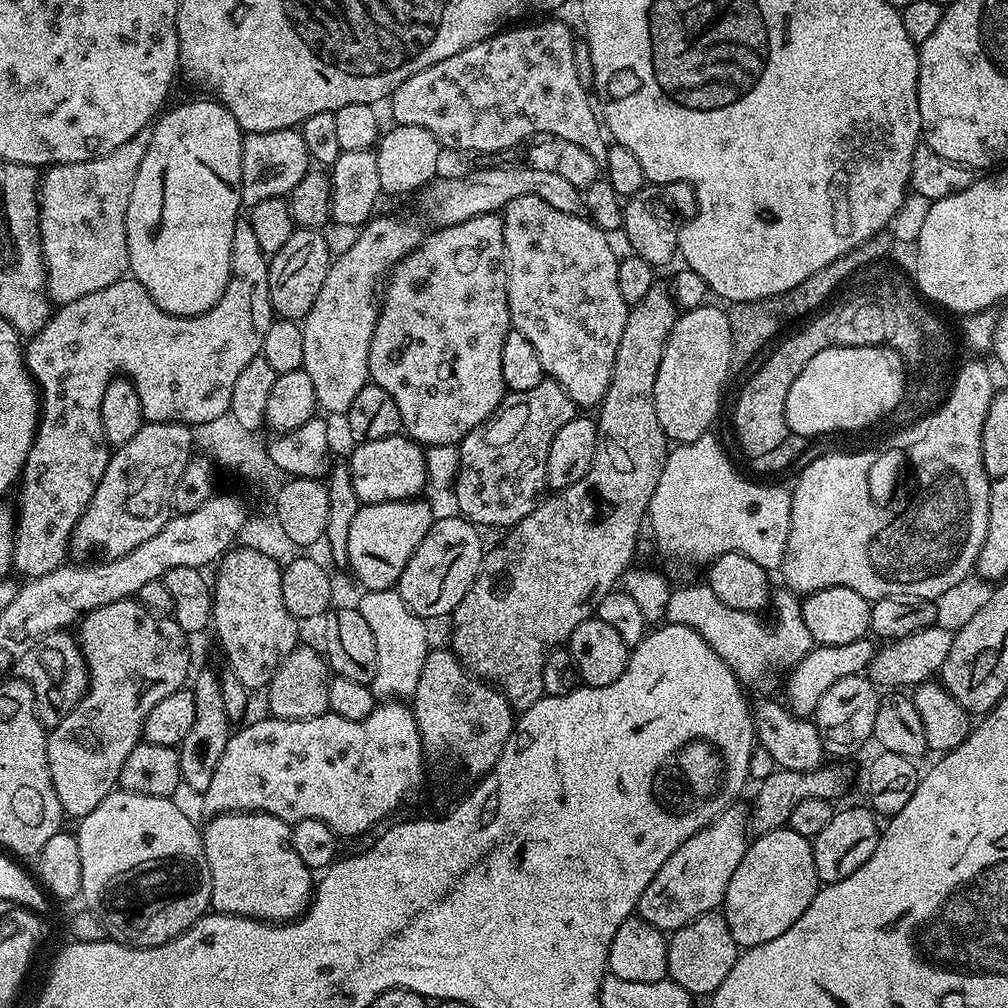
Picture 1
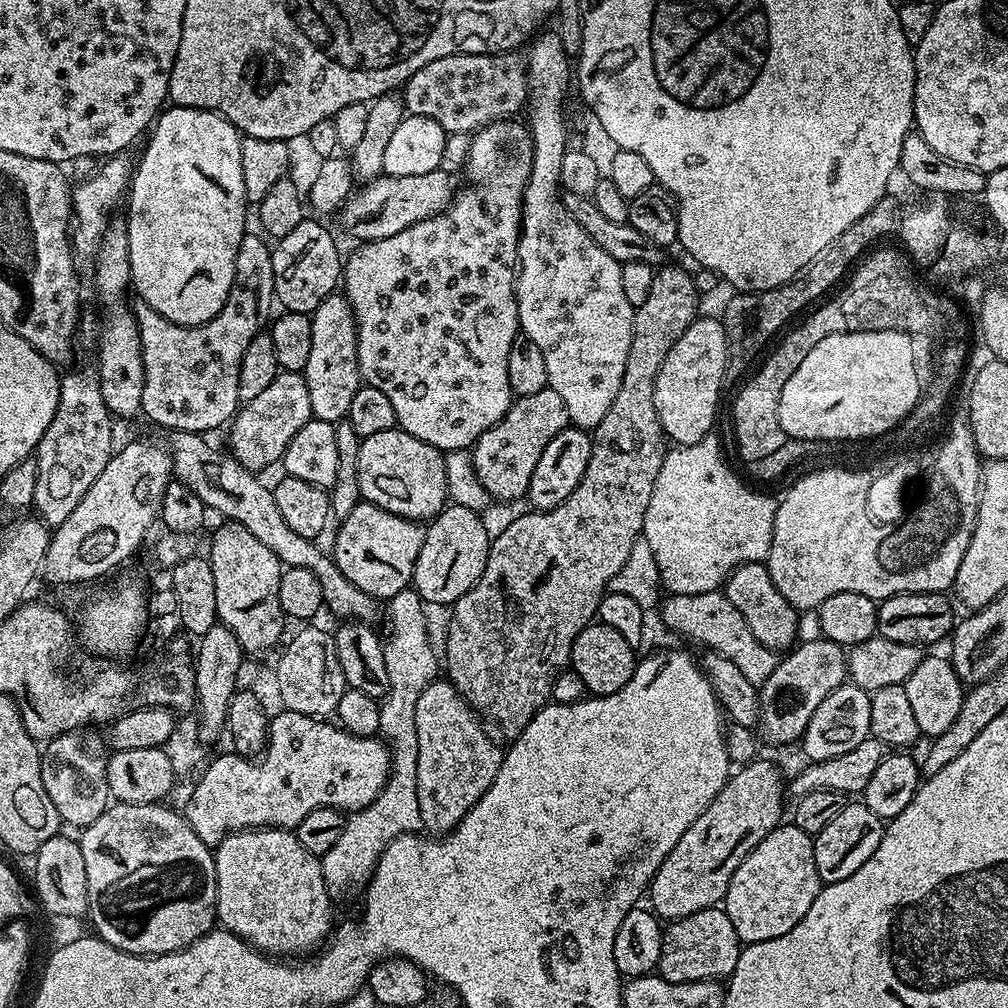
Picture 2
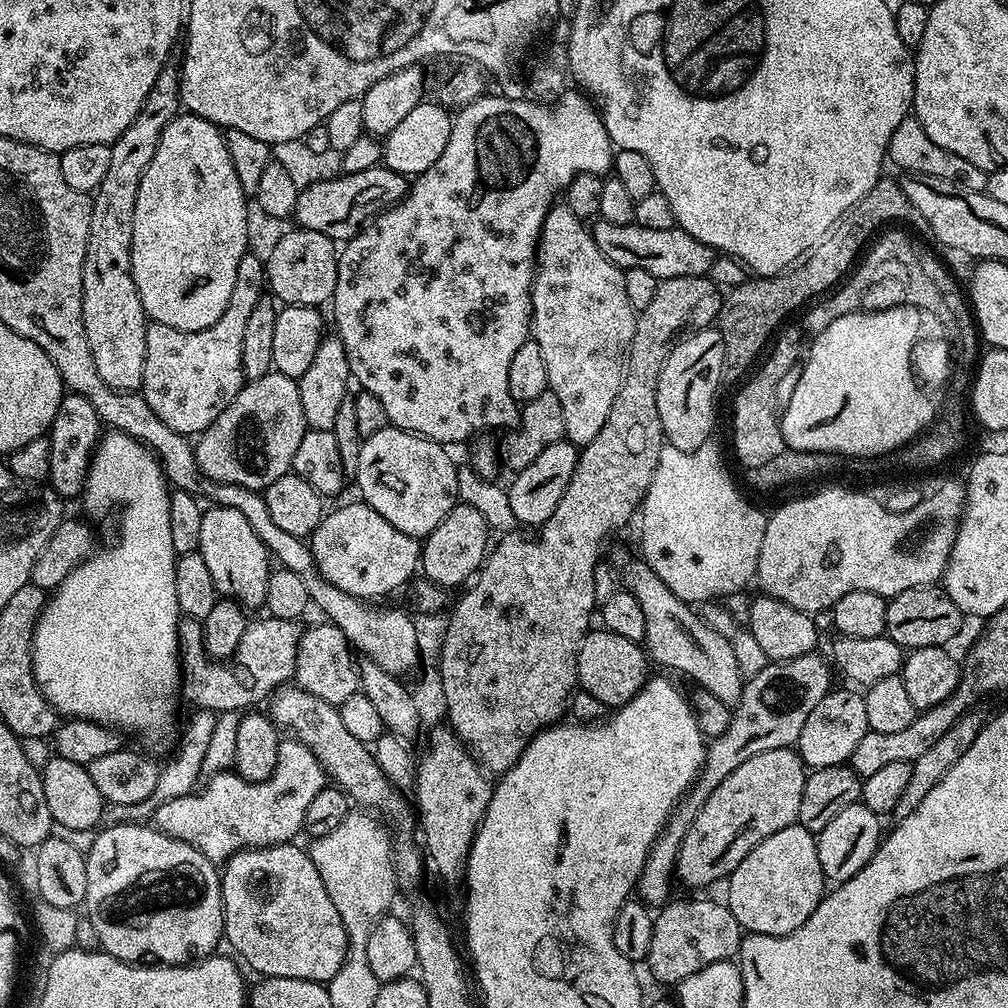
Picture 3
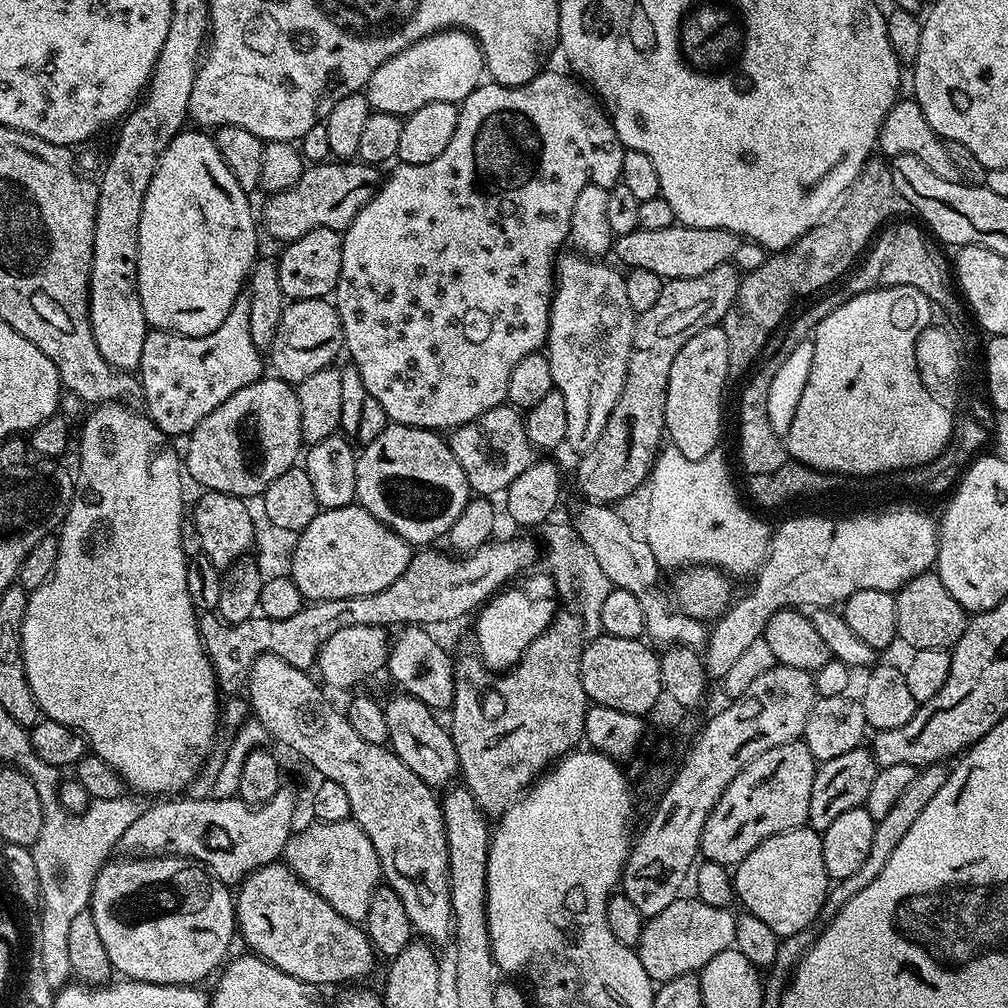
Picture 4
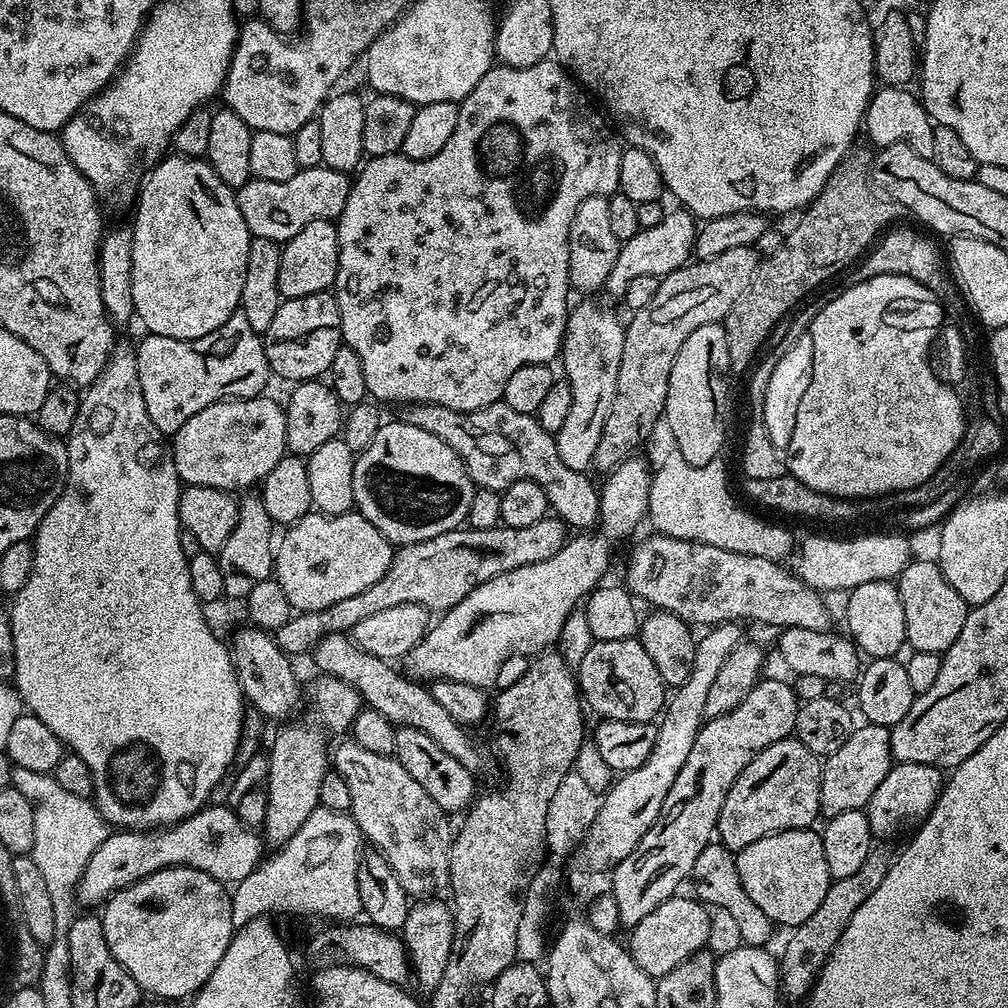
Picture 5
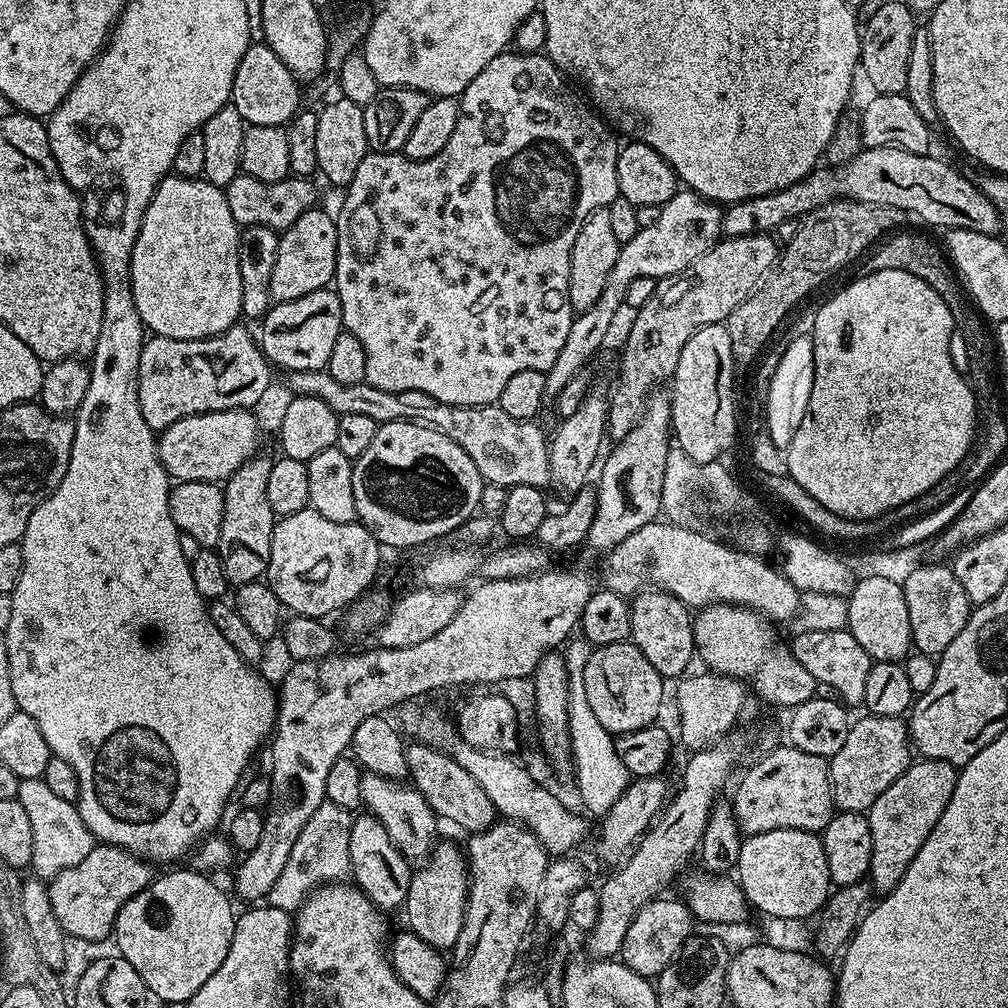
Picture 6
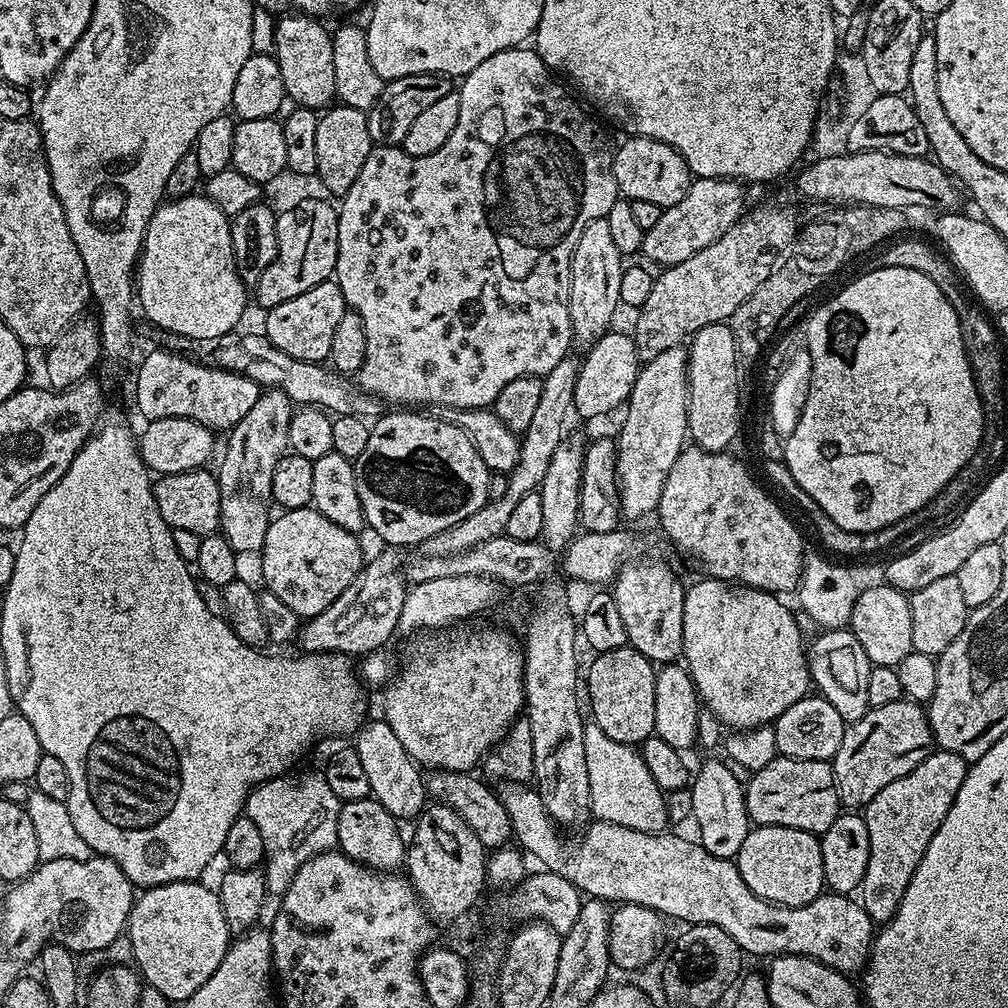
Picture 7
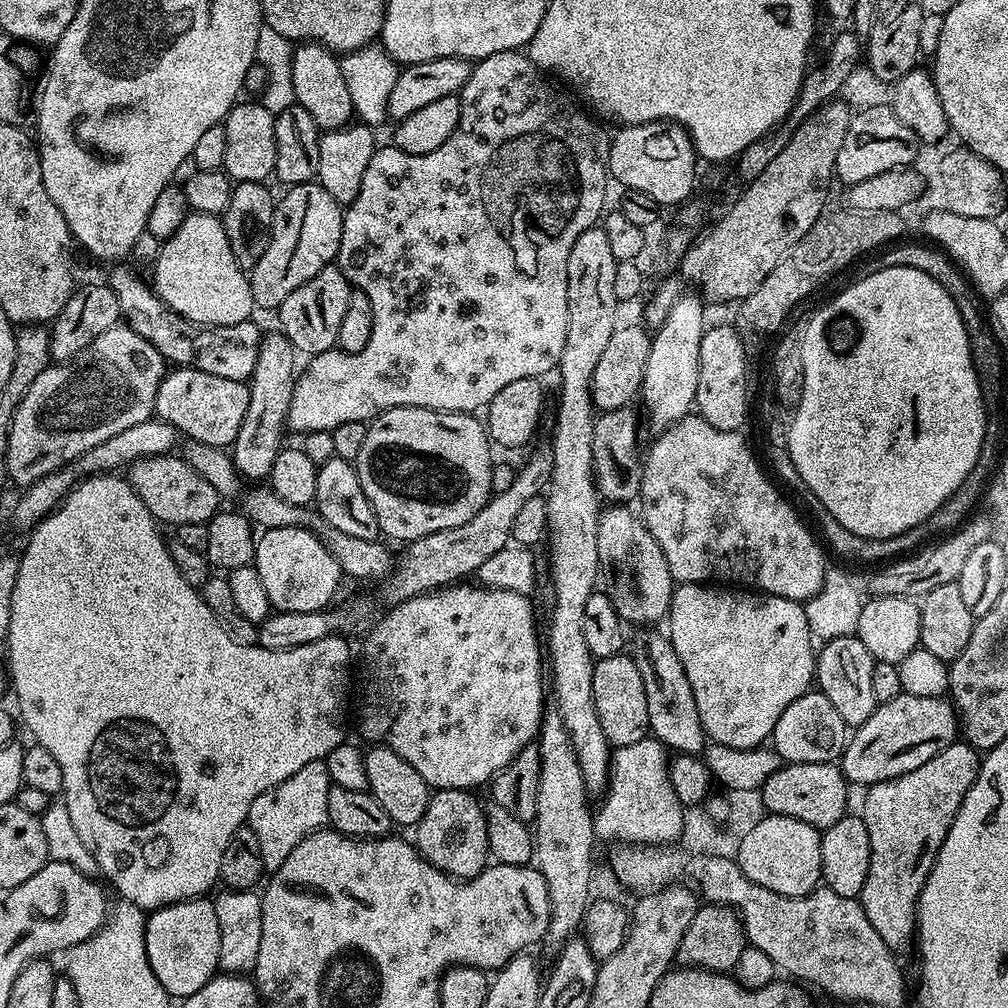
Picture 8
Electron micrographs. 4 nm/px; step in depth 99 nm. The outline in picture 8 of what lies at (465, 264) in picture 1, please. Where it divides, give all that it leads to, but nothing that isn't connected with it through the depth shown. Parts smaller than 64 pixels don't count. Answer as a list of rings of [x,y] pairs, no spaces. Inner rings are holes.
[[[517,50],[517,51],[514,51],[514,52],[499,52],[499,53],[498,53],[498,54],[490,54],[490,55],[489,55],[489,56],[488,56],[488,57],[486,57],[486,58],[485,58],[485,60],[482,60],[482,61],[479,61],[479,63],[477,63],[477,64],[476,64],[476,65],[475,65],[475,67],[473,67],[473,69],[472,69],[472,73],[471,73],[471,74],[470,74],[470,78],[469,78],[469,79],[468,79],[468,81],[467,81],[467,82],[466,82],[466,86],[465,86],[465,87],[464,87],[464,89],[462,89],[462,91],[460,91],[460,92],[459,92],[459,94],[458,94],[458,95],[459,95],[459,97],[460,97],[460,117],[459,117],[459,118],[458,118],[458,126],[457,126],[457,127],[456,127],[456,129],[455,129],[455,130],[454,130],[454,134],[450,134],[450,138],[446,138],[446,142],[442,142],[442,146],[438,146],[438,150],[430,150],[430,154],[418,154],[418,155],[417,155],[417,156],[415,156],[415,155],[414,155],[414,154],[406,154],[406,153],[405,153],[405,152],[403,152],[403,151],[402,151],[402,149],[401,149],[401,148],[397,148],[397,147],[395,147],[395,146],[389,146],[389,148],[384,148],[384,146],[380,146],[380,147],[377,147],[377,149],[376,149],[376,151],[375,151],[375,152],[373,152],[373,154],[372,154],[372,157],[371,157],[371,158],[370,158],[370,166],[366,166],[366,174],[365,174],[365,175],[364,175],[364,177],[362,177],[362,190],[358,190],[358,198],[354,198],[354,202],[353,202],[353,203],[352,203],[352,204],[349,204],[349,205],[347,205],[347,208],[346,208],[346,211],[345,211],[345,214],[344,214],[344,225],[343,225],[343,226],[342,226],[342,242],[341,242],[341,243],[340,243],[340,245],[339,245],[339,246],[338,246],[338,254],[337,254],[337,255],[336,255],[336,259],[335,259],[335,263],[336,263],[336,264],[337,264],[337,265],[338,265],[338,267],[339,267],[339,268],[340,268],[340,269],[341,269],[341,270],[342,270],[342,274],[343,274],[343,275],[344,275],[344,277],[345,277],[345,278],[346,278],[346,279],[348,279],[348,282],[349,282],[349,284],[351,284],[351,285],[352,285],[352,287],[353,287],[353,289],[355,289],[355,291],[358,291],[358,292],[361,292],[361,293],[362,293],[362,294],[366,294],[366,298],[370,298],[370,310],[374,310],[374,326],[373,326],[373,327],[372,327],[372,329],[371,329],[371,330],[370,330],[370,342],[366,342],[366,350],[362,350],[362,351],[361,351],[361,352],[346,352],[346,353],[343,353],[343,354],[340,354],[340,355],[337,355],[337,357],[338,357],[338,358],[337,358],[337,360],[328,360],[328,359],[332,359],[332,358],[325,358],[325,357],[324,357],[324,356],[323,356],[323,355],[320,355],[320,354],[316,354],[316,355],[313,355],[313,356],[312,356],[312,357],[311,357],[311,359],[309,359],[309,360],[312,360],[312,361],[310,361],[310,362],[309,362],[309,364],[308,364],[308,365],[306,365],[306,366],[305,366],[305,368],[304,368],[304,365],[303,365],[303,368],[302,368],[302,371],[301,371],[301,372],[300,372],[300,373],[299,373],[299,375],[297,375],[297,378],[296,378],[296,385],[295,385],[295,386],[294,386],[294,394],[293,394],[293,395],[292,395],[292,397],[291,397],[291,398],[290,398],[290,410],[289,410],[289,411],[288,411],[288,423],[287,423],[287,427],[288,427],[288,428],[289,428],[289,429],[291,429],[291,431],[292,431],[292,428],[293,428],[293,430],[294,430],[294,431],[296,431],[296,432],[297,432],[297,434],[303,434],[303,433],[305,433],[305,432],[331,432],[331,431],[332,431],[332,429],[334,429],[334,428],[337,428],[337,427],[338,427],[338,426],[342,426],[342,422],[358,422],[358,421],[359,421],[359,420],[363,420],[363,421],[365,421],[365,422],[371,422],[371,421],[373,421],[373,420],[375,420],[375,419],[376,419],[376,417],[377,417],[377,416],[379,416],[379,415],[380,415],[380,413],[382,413],[382,412],[386,412],[386,411],[388,411],[388,409],[390,409],[390,408],[429,408],[429,409],[430,409],[430,410],[434,410],[434,411],[435,411],[435,412],[467,412],[467,413],[469,413],[469,414],[476,414],[476,413],[479,413],[479,411],[478,411],[478,410],[479,410],[479,408],[480,408],[480,411],[481,411],[481,410],[484,410],[484,409],[487,409],[487,406],[488,406],[488,404],[489,404],[489,402],[491,402],[491,401],[492,401],[492,399],[493,399],[493,398],[494,398],[494,394],[498,394],[498,390],[502,390],[502,389],[504,389],[504,388],[505,388],[505,387],[506,387],[506,385],[508,385],[508,383],[509,383],[509,382],[518,382],[518,378],[544,378],[544,375],[546,375],[546,374],[547,374],[547,372],[548,372],[548,371],[550,371],[550,370],[551,370],[551,368],[552,368],[552,371],[553,371],[553,369],[555,369],[555,368],[556,368],[556,367],[557,367],[557,365],[559,365],[559,362],[560,362],[560,359],[561,359],[561,358],[562,358],[562,346],[566,346],[566,318],[567,318],[567,317],[568,317],[568,299],[567,299],[567,298],[566,298],[566,266],[567,266],[567,265],[568,265],[568,263],[569,263],[569,262],[570,262],[570,250],[571,250],[571,248],[573,248],[573,247],[574,247],[574,242],[578,242],[578,234],[582,234],[582,233],[583,233],[583,232],[584,232],[584,231],[585,231],[585,230],[587,230],[587,229],[588,229],[588,228],[590,228],[590,227],[593,227],[593,225],[595,225],[595,224],[596,224],[596,223],[597,223],[597,221],[599,221],[599,220],[600,220],[600,219],[601,219],[601,217],[603,217],[603,216],[604,216],[604,215],[605,215],[605,212],[606,212],[606,207],[605,207],[605,208],[604,208],[604,199],[606,199],[606,198],[607,198],[607,196],[608,196],[608,184],[609,184],[609,185],[610,185],[610,173],[609,173],[609,171],[608,171],[608,146],[609,146],[609,143],[610,143],[610,136],[609,136],[609,133],[607,133],[607,134],[606,134],[606,133],[604,133],[604,132],[603,132],[603,130],[602,130],[602,129],[600,129],[600,128],[599,128],[599,126],[598,126],[598,125],[596,125],[596,124],[595,124],[595,122],[596,122],[596,123],[597,123],[597,121],[596,121],[596,120],[595,120],[595,119],[593,119],[593,117],[592,117],[592,116],[591,116],[591,115],[589,115],[589,113],[588,113],[588,112],[587,112],[587,111],[585,111],[585,109],[584,109],[584,108],[583,108],[583,107],[580,107],[580,108],[581,108],[581,109],[580,109],[580,108],[575,108],[575,106],[574,106],[574,105],[572,105],[572,104],[571,104],[571,102],[570,102],[570,101],[568,101],[568,100],[567,100],[567,98],[566,98],[566,97],[564,97],[564,96],[563,96],[563,94],[562,94],[562,93],[560,93],[560,92],[559,92],[559,90],[558,90],[558,89],[556,89],[556,88],[555,88],[555,86],[556,86],[556,87],[557,87],[557,85],[556,85],[556,84],[555,84],[555,83],[552,83],[552,84],[553,84],[553,85],[552,85],[552,84],[547,84],[547,82],[546,82],[546,81],[544,81],[544,80],[547,80],[547,79],[546,79],[546,76],[545,76],[545,73],[543,73],[543,72],[541,72],[541,71],[540,71],[540,69],[539,69],[539,68],[537,68],[537,67],[536,67],[536,65],[535,65],[535,64],[533,64],[533,63],[532,63],[532,61],[531,61],[531,59],[529,59],[529,57],[528,57],[528,56],[527,56],[527,55],[525,55],[525,53],[524,53],[524,52],[523,52],[523,51],[520,51],[520,50]]]

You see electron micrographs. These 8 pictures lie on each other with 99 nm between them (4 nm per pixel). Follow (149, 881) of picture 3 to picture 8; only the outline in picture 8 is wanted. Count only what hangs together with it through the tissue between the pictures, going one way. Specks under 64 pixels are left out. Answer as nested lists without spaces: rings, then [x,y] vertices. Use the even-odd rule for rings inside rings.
[[[208,898],[183,900],[167,904],[147,913],[144,921],[146,930],[146,958],[154,978],[173,998],[198,994],[206,982],[217,975],[220,968],[218,954],[218,914],[214,914],[214,903]]]

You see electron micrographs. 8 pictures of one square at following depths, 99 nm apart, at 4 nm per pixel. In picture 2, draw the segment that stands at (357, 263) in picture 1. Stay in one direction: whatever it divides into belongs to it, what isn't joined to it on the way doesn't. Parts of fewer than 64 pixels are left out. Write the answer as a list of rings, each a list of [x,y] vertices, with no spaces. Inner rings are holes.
[[[340,294],[328,296],[310,315],[310,359],[302,373],[310,394],[310,410],[315,419],[337,425],[347,417],[350,402],[354,402],[354,394],[362,386],[356,320],[352,317],[352,307]]]

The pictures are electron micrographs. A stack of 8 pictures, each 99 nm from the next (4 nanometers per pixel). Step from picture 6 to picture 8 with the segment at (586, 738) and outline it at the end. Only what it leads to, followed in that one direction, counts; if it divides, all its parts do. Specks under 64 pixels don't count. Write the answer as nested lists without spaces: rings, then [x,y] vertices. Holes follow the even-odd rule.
[[[645,738],[615,749],[604,805],[594,816],[597,837],[604,839],[605,836],[611,842],[657,846],[672,846],[679,841],[685,807],[678,794],[674,794],[668,777],[669,763],[669,749],[656,738]]]

